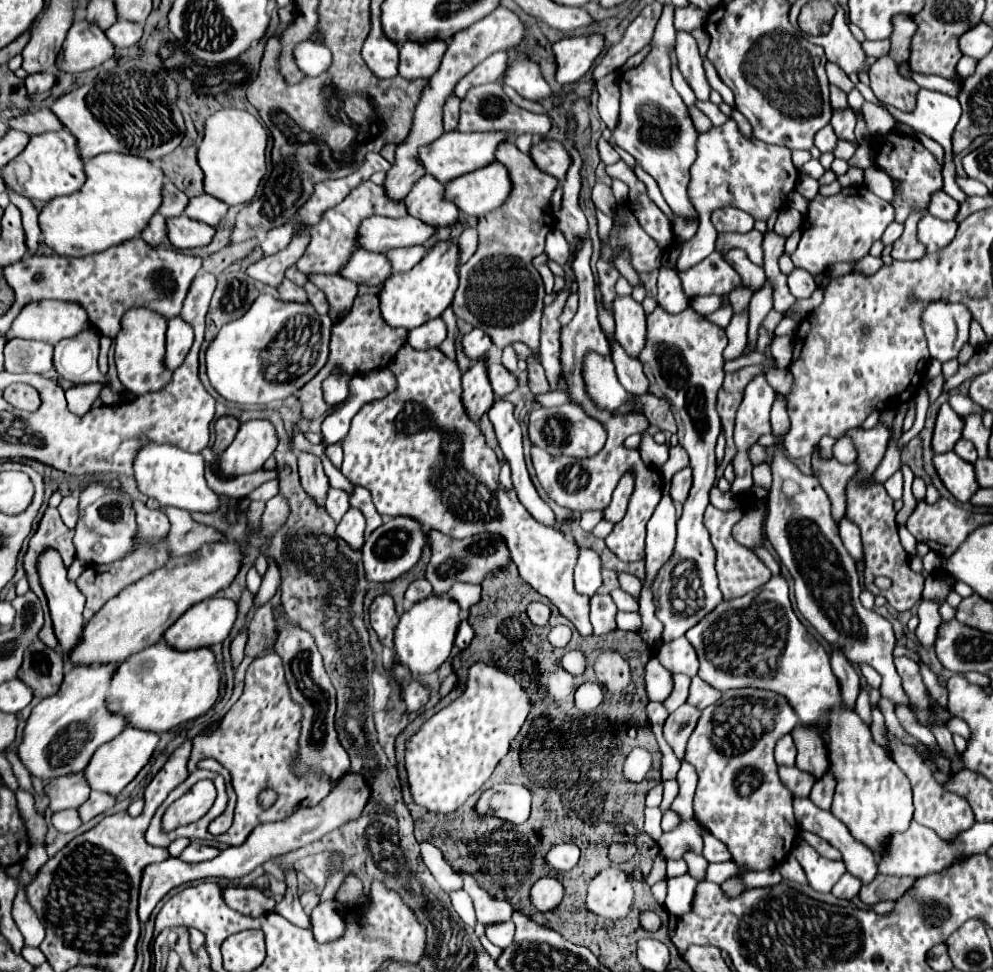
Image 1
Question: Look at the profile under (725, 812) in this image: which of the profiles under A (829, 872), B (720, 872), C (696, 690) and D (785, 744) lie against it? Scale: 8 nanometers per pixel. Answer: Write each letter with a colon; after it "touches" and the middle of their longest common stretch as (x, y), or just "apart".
A: touches (794, 843)
B: touches (739, 863)
C: touches (714, 703)
D: touches (774, 748)

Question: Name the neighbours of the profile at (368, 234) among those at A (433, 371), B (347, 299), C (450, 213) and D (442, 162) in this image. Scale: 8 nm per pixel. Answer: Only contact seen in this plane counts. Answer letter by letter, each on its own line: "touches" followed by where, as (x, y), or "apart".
A: apart
B: apart
C: touches (421, 220)
D: apart

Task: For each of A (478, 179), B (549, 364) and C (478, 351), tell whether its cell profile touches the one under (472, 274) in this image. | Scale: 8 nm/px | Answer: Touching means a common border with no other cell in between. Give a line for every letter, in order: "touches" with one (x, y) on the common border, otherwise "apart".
A: touches (510, 191)
B: touches (539, 329)
C: touches (486, 334)

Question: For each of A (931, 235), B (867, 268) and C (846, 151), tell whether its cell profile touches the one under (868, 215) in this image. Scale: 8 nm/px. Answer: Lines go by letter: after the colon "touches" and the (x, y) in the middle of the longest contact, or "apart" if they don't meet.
A: apart
B: touches (859, 259)
C: apart

